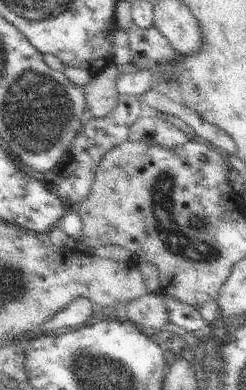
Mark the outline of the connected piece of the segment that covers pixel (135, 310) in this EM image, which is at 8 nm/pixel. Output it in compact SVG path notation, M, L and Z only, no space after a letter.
M150 293L134 299L127 308L126 317L139 327L163 330L170 324L170 312L161 293Z

